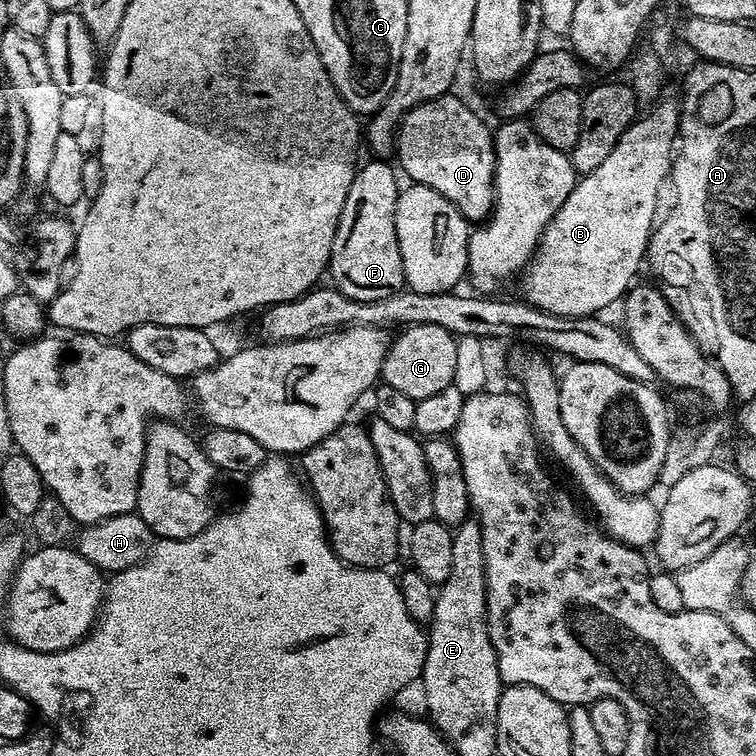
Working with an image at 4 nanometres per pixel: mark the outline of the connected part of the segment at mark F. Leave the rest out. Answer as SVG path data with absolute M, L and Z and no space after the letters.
M372 158L369 164L361 163L357 167L354 182L350 182L350 194L346 194L346 202L338 218L338 230L334 234L334 246L328 259L327 275L332 276L331 287L336 288L346 298L358 302L385 300L405 291L406 288L402 254L398 250L398 234L394 226L394 210L402 188L401 185L396 185L397 169L392 169L388 163L389 161L384 158Z

